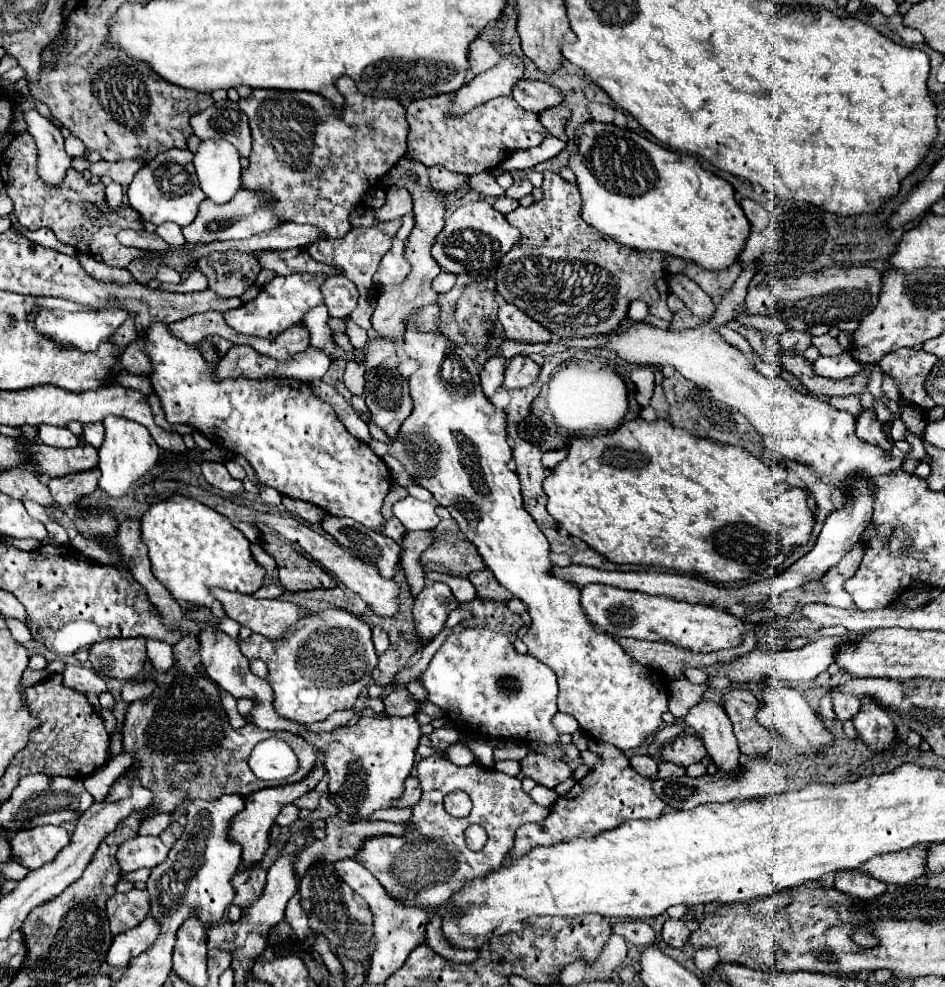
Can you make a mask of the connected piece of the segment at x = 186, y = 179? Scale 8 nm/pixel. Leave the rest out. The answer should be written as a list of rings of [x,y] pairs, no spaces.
[[[178,148],[158,154],[150,164],[140,168],[132,184],[128,186],[128,206],[136,210],[142,220],[152,222],[154,226],[164,222],[176,222],[178,226],[192,224],[198,214],[198,206],[204,198],[204,192],[198,188],[192,152]]]

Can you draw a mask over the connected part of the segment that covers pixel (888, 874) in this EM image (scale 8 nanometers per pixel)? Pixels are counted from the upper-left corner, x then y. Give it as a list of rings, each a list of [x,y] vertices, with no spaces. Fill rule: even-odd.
[[[922,844],[902,852],[876,856],[858,868],[886,884],[908,884],[912,878],[922,876]]]

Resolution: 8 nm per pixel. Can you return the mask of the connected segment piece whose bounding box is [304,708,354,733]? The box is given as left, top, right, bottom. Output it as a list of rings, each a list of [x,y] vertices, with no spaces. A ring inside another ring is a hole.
[[[354,709],[337,711],[331,714],[326,720],[313,724],[304,724],[304,726],[315,733],[319,732],[332,732],[342,725],[348,723],[354,716]]]

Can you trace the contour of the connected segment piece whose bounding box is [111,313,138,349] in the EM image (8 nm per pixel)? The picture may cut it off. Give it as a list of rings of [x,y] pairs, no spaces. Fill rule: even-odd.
[[[129,313],[126,321],[111,336],[111,341],[118,347],[125,349],[138,336],[134,325],[135,314]]]

